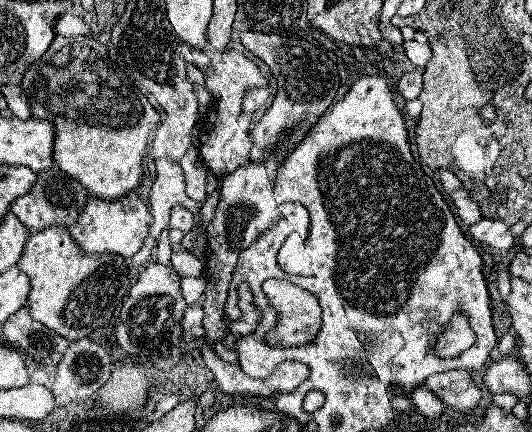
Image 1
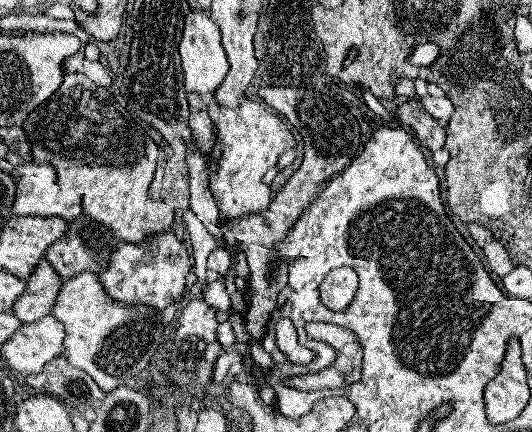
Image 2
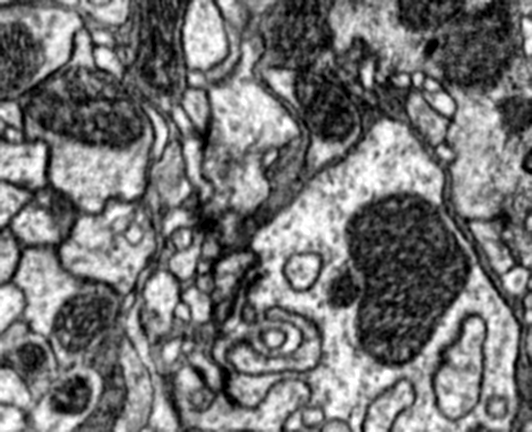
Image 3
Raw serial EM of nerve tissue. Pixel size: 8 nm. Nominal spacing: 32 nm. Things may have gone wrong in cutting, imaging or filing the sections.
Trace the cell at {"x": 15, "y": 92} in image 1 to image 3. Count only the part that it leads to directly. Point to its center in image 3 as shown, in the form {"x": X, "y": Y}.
{"x": 10, "y": 112}

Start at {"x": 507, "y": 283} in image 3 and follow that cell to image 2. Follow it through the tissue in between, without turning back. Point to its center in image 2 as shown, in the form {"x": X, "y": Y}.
{"x": 523, "y": 283}

